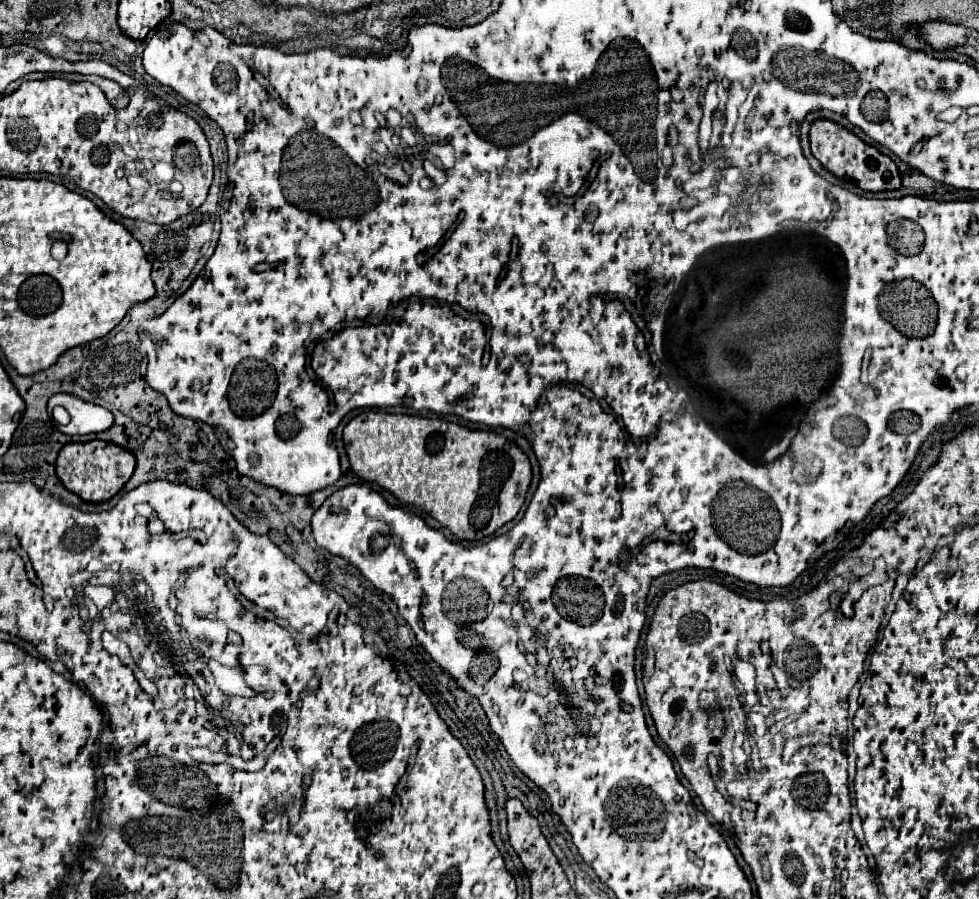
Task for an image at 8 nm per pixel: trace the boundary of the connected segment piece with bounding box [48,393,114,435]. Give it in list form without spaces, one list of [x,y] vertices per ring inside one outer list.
[[[58,393],[48,399],[48,411],[52,411],[56,405],[62,405],[70,413],[70,423],[66,427],[60,427],[60,431],[66,435],[98,433],[106,431],[114,423],[114,417],[108,409],[86,403],[68,393]]]

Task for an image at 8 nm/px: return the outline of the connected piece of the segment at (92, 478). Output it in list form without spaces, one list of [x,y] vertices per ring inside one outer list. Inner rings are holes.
[[[88,441],[88,443],[68,443],[62,447],[56,459],[56,473],[62,485],[90,503],[104,503],[112,499],[134,473],[134,455],[114,443]]]

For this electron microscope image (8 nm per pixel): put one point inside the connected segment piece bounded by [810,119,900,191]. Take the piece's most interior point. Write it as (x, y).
(841, 152)

